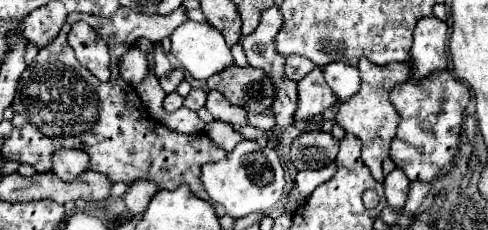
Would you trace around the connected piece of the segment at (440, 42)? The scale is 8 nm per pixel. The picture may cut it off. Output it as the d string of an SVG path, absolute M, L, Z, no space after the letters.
M436 16L422 18L414 30L414 44L410 50L412 80L426 78L432 72L446 70L446 22Z

